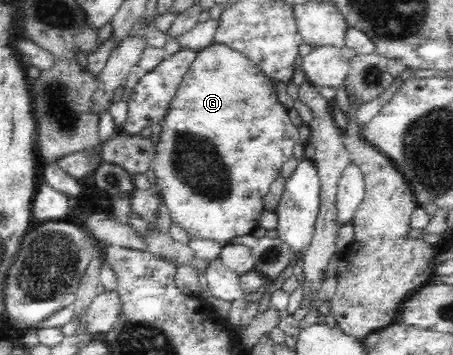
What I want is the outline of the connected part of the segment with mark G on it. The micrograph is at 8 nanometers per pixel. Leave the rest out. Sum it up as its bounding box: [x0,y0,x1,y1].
[151,42,300,248]

